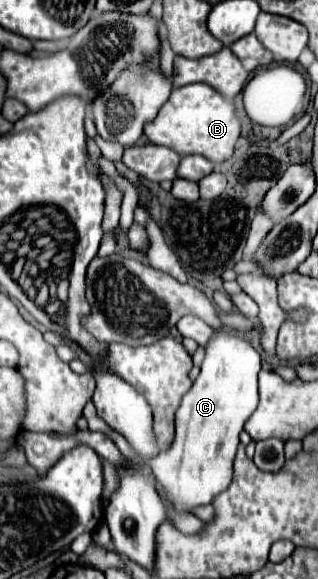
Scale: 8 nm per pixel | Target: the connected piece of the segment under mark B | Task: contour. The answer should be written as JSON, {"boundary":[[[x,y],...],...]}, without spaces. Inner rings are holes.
{"boundary":[[[192,83],[172,89],[170,99],[162,105],[156,119],[146,123],[144,135],[154,145],[166,145],[178,155],[204,155],[212,163],[222,163],[232,157],[234,145],[240,137],[240,119],[234,103],[222,97],[206,83]]]}

